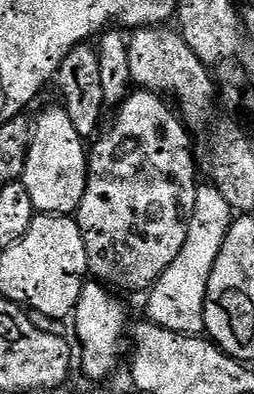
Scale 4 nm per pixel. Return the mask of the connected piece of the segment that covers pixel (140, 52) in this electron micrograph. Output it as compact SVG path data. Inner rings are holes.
M167 25L140 27L130 32L131 37L129 35L126 42L131 82L136 88L145 91L155 91L159 95L166 97L177 108L183 122L187 124L192 132L203 131L210 125L211 118L215 115L217 81L207 64L201 62L197 57L197 53L193 53L193 49L189 49L189 45L185 45L185 41L178 30L171 28L170 31L169 28L170 26Z

